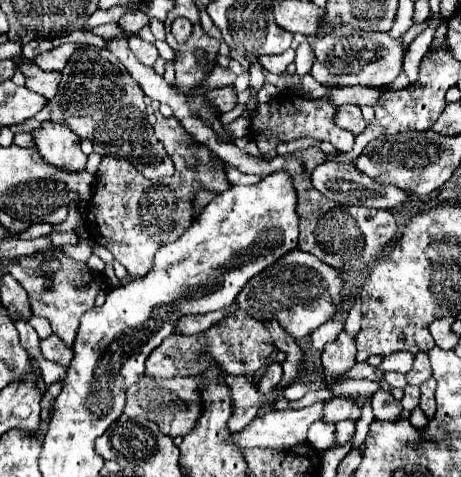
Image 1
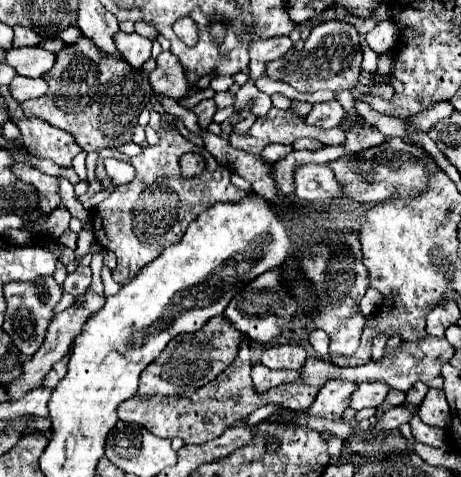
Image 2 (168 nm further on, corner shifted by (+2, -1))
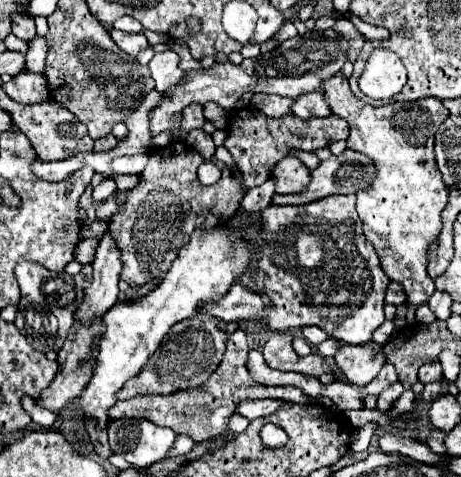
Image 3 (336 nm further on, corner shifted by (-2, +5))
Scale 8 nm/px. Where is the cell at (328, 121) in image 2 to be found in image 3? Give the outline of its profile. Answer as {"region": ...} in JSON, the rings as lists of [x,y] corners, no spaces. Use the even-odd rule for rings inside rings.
{"region":[[[310,91],[310,93],[304,93],[304,95],[296,97],[296,101],[292,105],[292,113],[300,119],[328,117],[330,109],[328,109],[328,103],[324,101],[320,91]]]}

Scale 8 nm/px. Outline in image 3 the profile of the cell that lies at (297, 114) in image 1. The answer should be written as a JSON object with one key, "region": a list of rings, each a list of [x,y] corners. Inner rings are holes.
{"region":[[[242,107],[228,115],[228,137],[224,141],[224,147],[232,153],[234,165],[238,173],[244,179],[244,185],[256,187],[266,181],[268,169],[272,169],[274,161],[280,161],[290,151],[316,151],[322,147],[328,147],[334,141],[348,137],[348,123],[342,117],[330,115],[330,117],[312,117],[308,121],[296,117],[296,115],[282,115],[276,119],[266,117],[256,107]]]}

